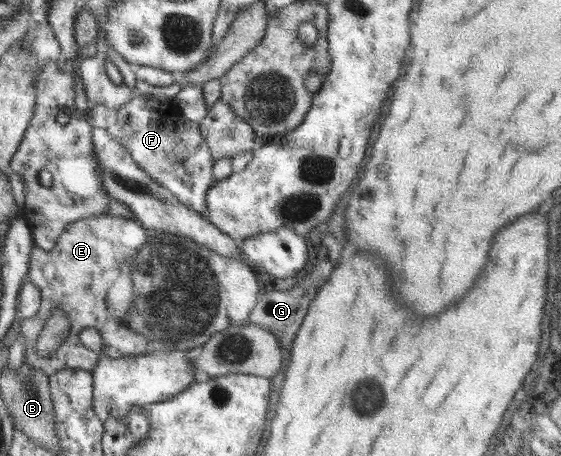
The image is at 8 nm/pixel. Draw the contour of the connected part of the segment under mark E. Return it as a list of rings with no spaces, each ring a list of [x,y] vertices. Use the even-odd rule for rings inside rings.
[[[109,213],[79,219],[69,224],[50,251],[34,245],[26,277],[27,281],[33,281],[39,287],[42,307],[36,315],[24,318],[20,325],[20,334],[26,347],[24,362],[33,370],[43,371],[47,376],[62,370],[84,370],[91,373],[102,356],[118,359],[122,356],[148,355],[154,351],[190,352],[228,326],[246,323],[262,291],[253,267],[242,259],[218,255],[188,237],[167,232],[154,233],[133,218]],[[56,307],[64,310],[70,322],[68,337],[59,345],[54,355],[41,358],[36,355],[36,342],[51,316],[51,310]],[[88,327],[97,329],[102,337],[100,354],[87,349],[78,338],[82,329]]]

